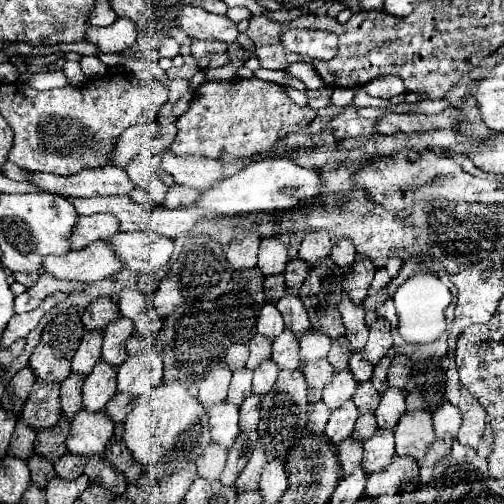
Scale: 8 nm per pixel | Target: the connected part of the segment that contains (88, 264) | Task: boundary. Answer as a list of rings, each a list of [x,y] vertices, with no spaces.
[[[95,241],[81,251],[69,251],[69,255],[47,255],[43,271],[57,279],[97,281],[111,277],[123,269],[123,263],[111,251],[105,241]]]

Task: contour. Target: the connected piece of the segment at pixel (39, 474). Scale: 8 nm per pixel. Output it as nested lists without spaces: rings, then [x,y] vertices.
[[[33,453],[33,455],[27,459],[27,465],[29,465],[29,469],[31,469],[31,481],[33,481],[37,487],[45,489],[47,481],[55,475],[51,461],[45,459],[45,457],[41,457],[41,455],[35,455],[35,453]]]

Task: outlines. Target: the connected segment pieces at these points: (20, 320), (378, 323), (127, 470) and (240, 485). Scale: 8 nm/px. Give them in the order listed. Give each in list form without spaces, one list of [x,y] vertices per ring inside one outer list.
[[[53,293],[53,295],[49,295],[37,309],[33,309],[33,311],[29,311],[29,313],[19,313],[19,315],[15,315],[15,317],[9,321],[9,325],[7,325],[7,329],[3,331],[3,335],[1,335],[1,347],[9,347],[13,341],[25,337],[25,335],[39,323],[39,319],[41,319],[55,303],[59,303],[61,299],[63,299],[63,293]]]
[[[377,317],[369,327],[369,341],[365,345],[365,355],[371,365],[377,365],[381,357],[387,355],[389,347],[393,345],[389,321],[385,317]]]
[[[123,423],[123,431],[119,431],[117,437],[113,435],[113,439],[109,439],[109,447],[105,449],[105,459],[109,459],[109,463],[113,463],[127,477],[127,481],[135,481],[145,471],[145,467],[127,449],[123,441],[123,433],[125,433],[125,423]]]
[[[257,447],[257,449],[253,451],[247,467],[243,469],[243,473],[239,475],[239,479],[237,479],[237,483],[235,483],[235,485],[237,485],[237,493],[241,493],[241,491],[245,491],[245,489],[255,489],[255,487],[257,487],[259,475],[261,475],[261,471],[263,471],[265,461],[267,461],[267,459],[265,459],[265,451],[263,451],[261,447]]]

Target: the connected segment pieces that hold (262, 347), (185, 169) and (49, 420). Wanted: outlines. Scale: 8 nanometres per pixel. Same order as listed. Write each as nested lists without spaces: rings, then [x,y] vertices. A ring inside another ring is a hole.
[[[255,335],[251,341],[249,341],[249,359],[247,359],[247,365],[249,369],[255,369],[259,363],[263,363],[267,357],[271,357],[271,339],[265,339],[263,335]]]
[[[173,151],[161,153],[161,169],[173,175],[175,183],[203,191],[225,177],[223,165],[215,159],[201,155],[173,155]]]
[[[37,379],[29,399],[23,405],[21,419],[37,431],[37,429],[45,429],[45,427],[55,425],[59,419],[57,415],[61,415],[59,383]]]

